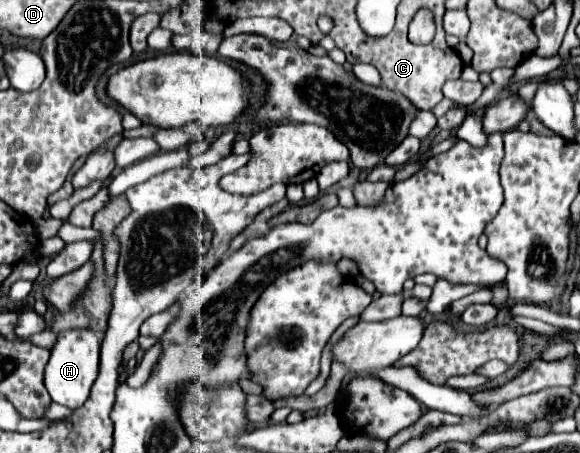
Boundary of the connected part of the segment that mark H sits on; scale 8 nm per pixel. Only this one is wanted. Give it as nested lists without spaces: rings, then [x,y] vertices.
[[[74,329],[74,331],[60,333],[44,371],[44,385],[52,401],[66,405],[70,409],[82,407],[90,395],[92,383],[98,377],[98,363],[100,363],[100,339],[96,337],[94,331]]]

